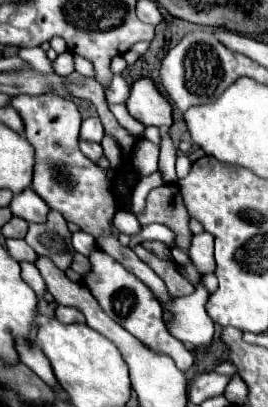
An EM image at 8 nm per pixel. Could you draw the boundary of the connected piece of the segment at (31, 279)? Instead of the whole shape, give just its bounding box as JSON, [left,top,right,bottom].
[21,262,45,298]

